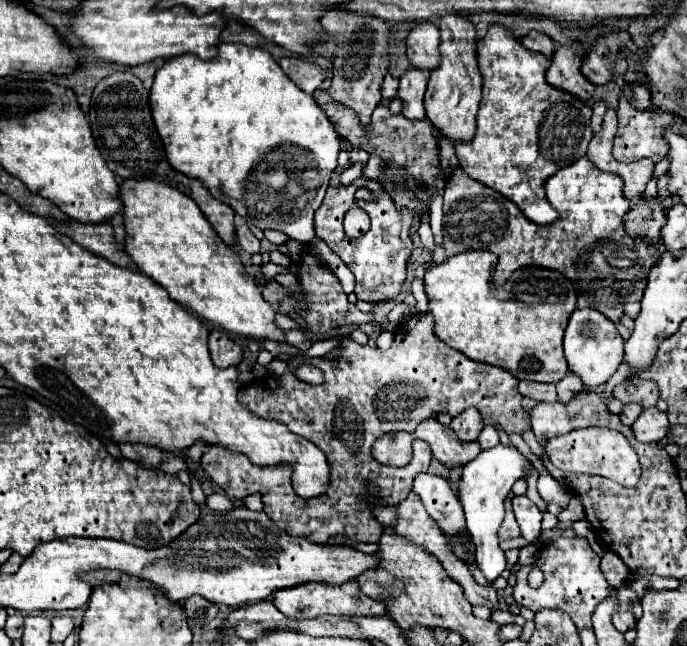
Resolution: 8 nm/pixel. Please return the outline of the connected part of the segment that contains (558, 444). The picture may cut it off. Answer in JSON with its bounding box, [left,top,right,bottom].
[547,427,641,487]

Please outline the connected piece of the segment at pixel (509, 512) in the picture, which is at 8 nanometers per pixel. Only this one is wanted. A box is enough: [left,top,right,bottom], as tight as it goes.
[499,497,519,539]

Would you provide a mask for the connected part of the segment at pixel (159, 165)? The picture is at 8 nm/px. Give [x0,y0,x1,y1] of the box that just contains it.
[89,73,235,245]

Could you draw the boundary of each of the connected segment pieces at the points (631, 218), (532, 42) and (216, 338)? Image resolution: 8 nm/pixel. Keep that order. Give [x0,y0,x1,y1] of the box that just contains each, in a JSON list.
[[625,197,665,241],[521,31,555,57],[209,331,243,367]]

